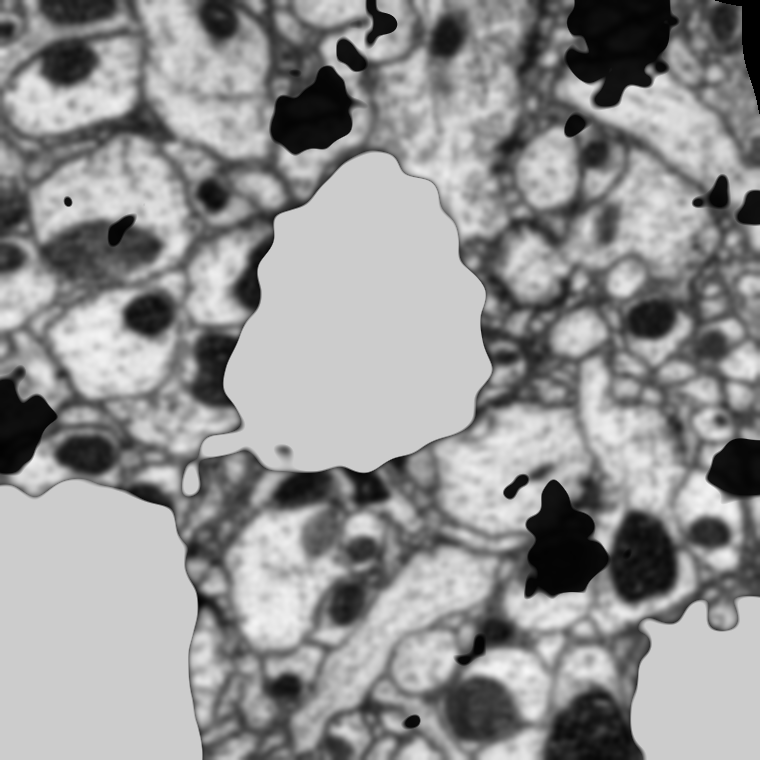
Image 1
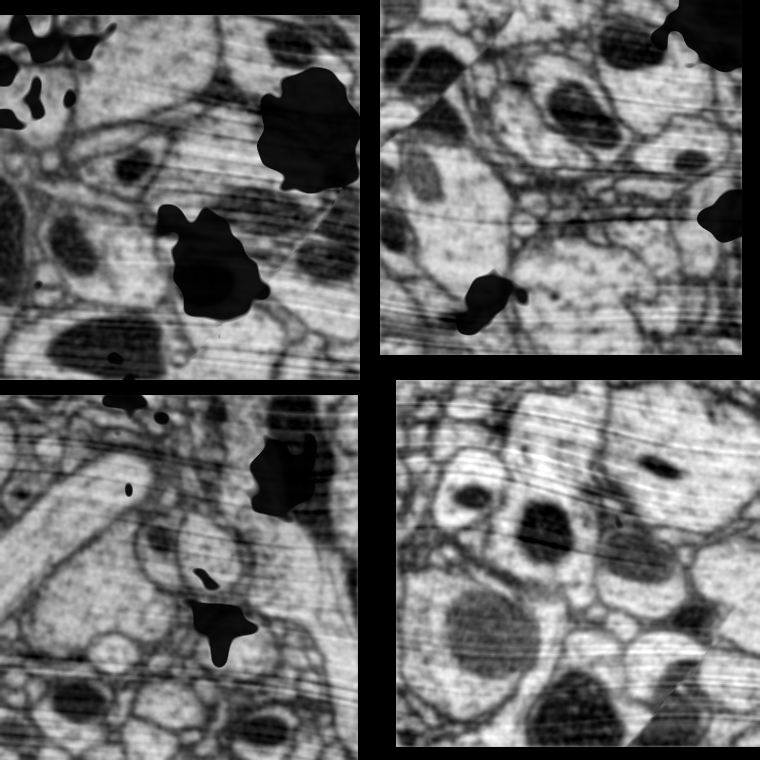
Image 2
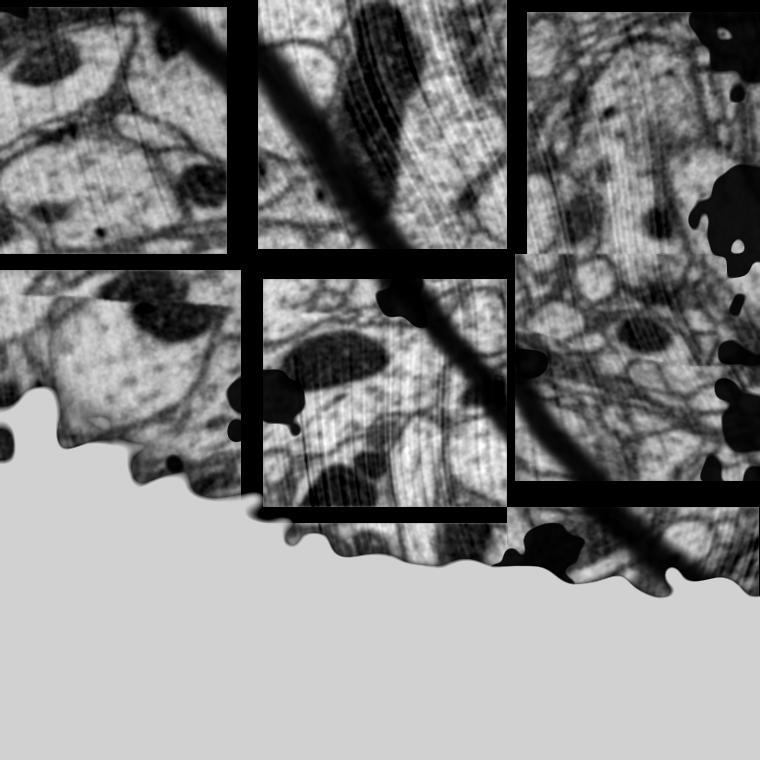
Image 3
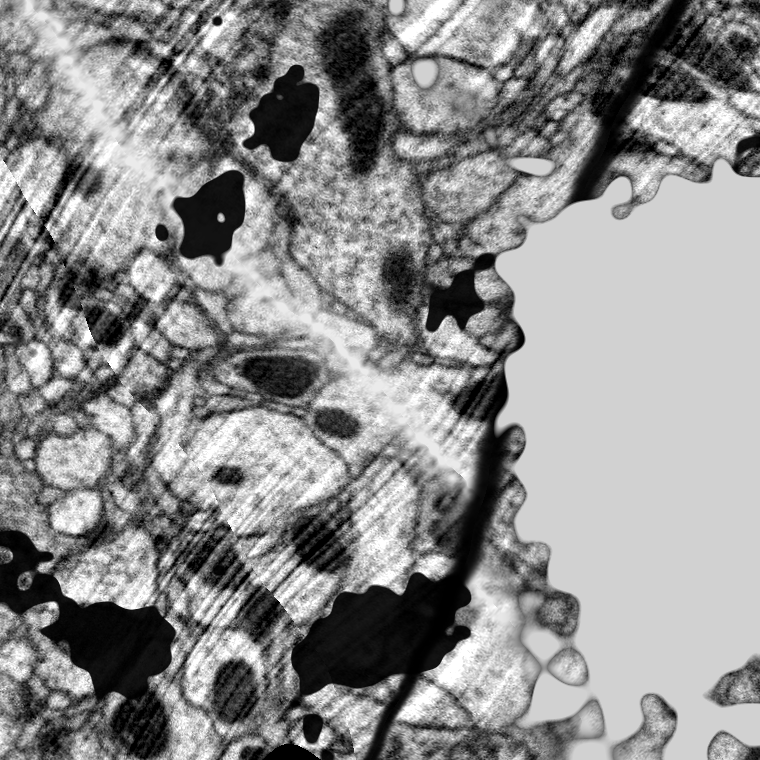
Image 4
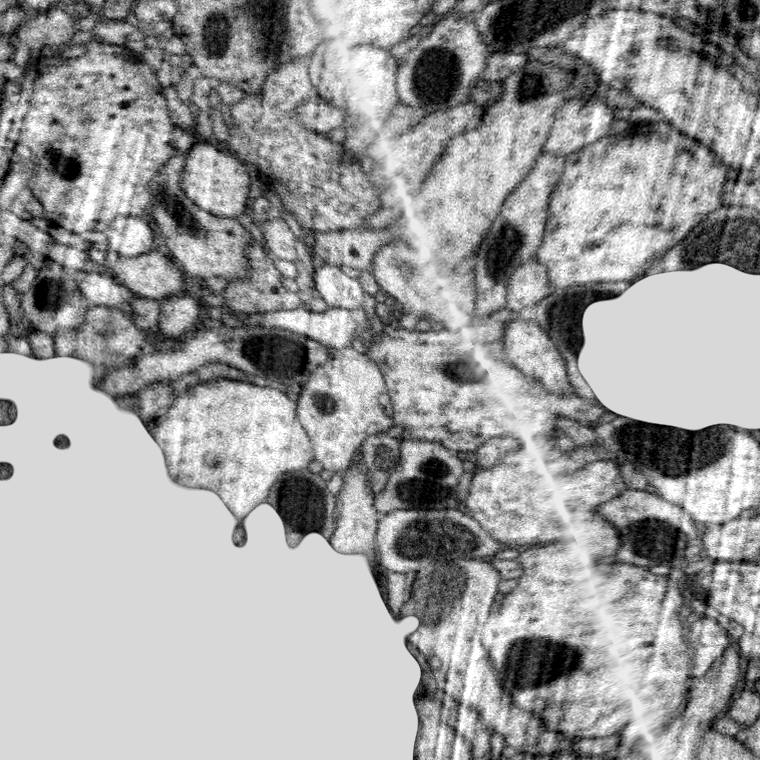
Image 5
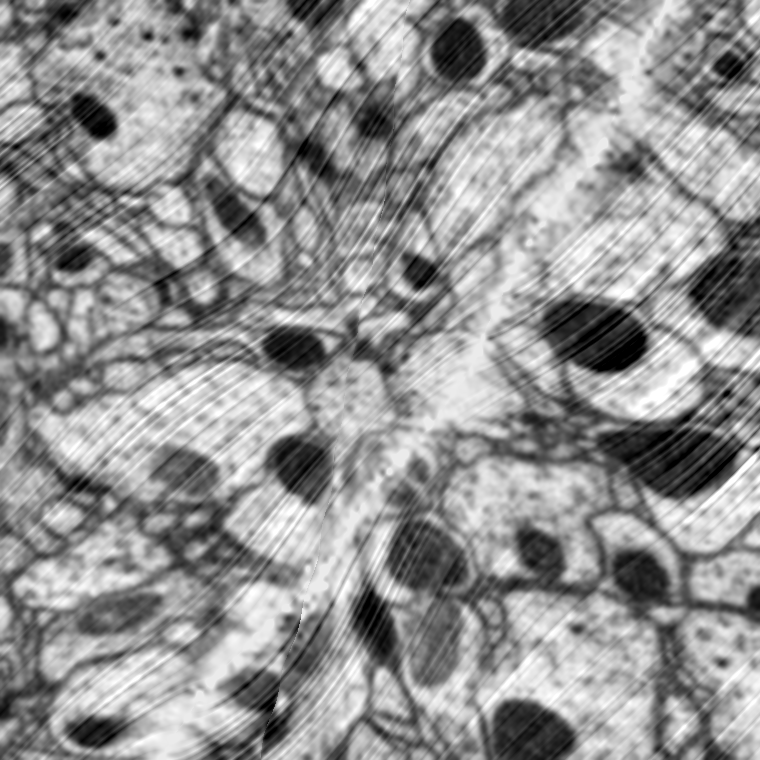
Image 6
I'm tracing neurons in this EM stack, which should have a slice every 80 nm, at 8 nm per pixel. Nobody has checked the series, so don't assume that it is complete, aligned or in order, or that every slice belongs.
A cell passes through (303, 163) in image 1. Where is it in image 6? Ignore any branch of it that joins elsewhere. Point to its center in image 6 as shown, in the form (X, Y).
(422, 139)

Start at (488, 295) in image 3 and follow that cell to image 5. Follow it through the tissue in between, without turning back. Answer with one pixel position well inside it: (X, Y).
(266, 292)

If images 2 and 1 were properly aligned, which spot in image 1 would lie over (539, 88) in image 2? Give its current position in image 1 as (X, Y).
(174, 495)

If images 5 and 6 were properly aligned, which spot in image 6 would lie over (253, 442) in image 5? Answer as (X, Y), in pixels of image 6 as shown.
(258, 416)

